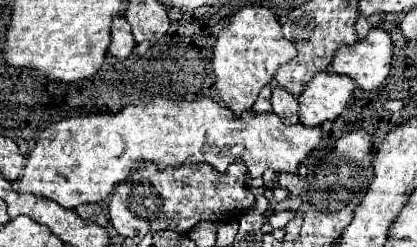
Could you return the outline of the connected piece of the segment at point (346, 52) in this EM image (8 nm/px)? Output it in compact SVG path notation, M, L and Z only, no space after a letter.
M373 27L363 41L355 43L355 45L349 45L349 47L341 47L337 51L337 55L333 57L329 69L333 73L349 75L351 79L355 79L355 83L361 89L371 91L371 89L377 89L385 81L385 77L389 75L389 69L391 69L391 51L393 51L391 35L383 27Z

